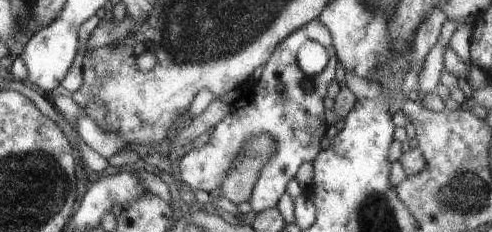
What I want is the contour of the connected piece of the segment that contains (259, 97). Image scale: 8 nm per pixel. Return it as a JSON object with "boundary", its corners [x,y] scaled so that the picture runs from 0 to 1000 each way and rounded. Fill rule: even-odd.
{"boundary":[[[648,82],[628,91],[604,125],[591,155],[557,216],[549,263],[535,289],[526,345],[512,349],[512,379],[496,392],[484,435],[467,448],[465,487],[433,547],[425,603],[409,638],[396,634],[364,694],[356,763],[380,802],[386,823],[415,819],[427,828],[445,810],[465,737],[478,720],[478,677],[490,659],[490,634],[526,573],[551,573],[563,634],[547,703],[535,728],[512,819],[504,866],[512,905],[530,918],[539,901],[561,892],[567,858],[581,841],[581,802],[604,746],[616,694],[634,703],[652,642],[652,599],[665,565],[663,496],[657,496],[657,427],[665,409],[669,358],[681,341],[685,246],[677,211],[673,142]],[[624,177],[652,185],[667,224],[669,267],[648,323],[628,336],[604,276],[604,237],[612,194]]]}

